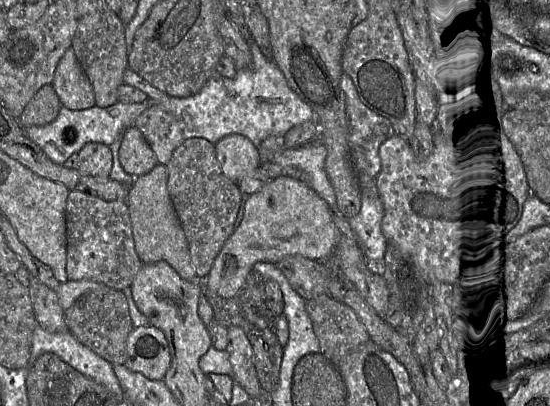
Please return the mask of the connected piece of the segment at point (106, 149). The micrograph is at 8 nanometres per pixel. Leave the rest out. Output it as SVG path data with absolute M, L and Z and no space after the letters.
M88 142L78 152L78 169L85 175L109 178L112 168L110 147L100 142Z

